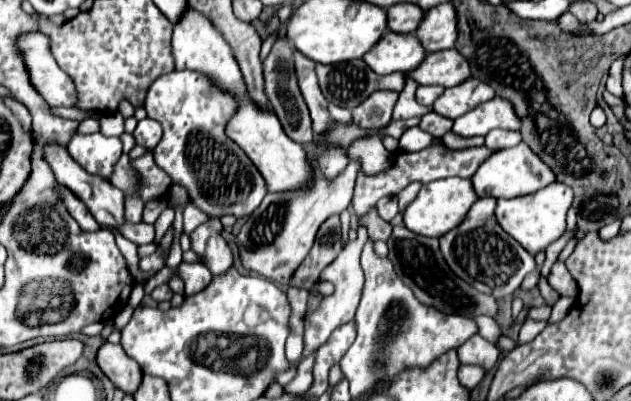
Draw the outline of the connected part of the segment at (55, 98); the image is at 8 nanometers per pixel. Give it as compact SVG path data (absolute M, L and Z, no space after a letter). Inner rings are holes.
M24 32L16 40L16 48L28 70L30 84L50 106L76 104L74 84L52 58L52 52L48 50L48 36L40 32Z

